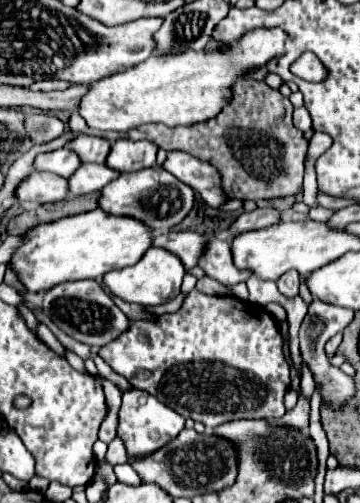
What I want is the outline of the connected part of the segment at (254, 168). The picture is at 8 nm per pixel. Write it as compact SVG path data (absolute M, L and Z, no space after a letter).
M238 80L232 86L232 98L222 108L222 112L206 122L198 122L192 126L164 126L164 124L144 124L138 128L132 128L128 132L128 138L132 140L152 140L164 150L186 150L218 168L222 174L222 186L224 192L230 198L240 200L274 200L274 198L286 198L296 196L302 192L302 178L304 178L304 164L308 158L308 138L292 124L292 102L280 94L280 90L270 88L264 82L252 82L252 80Z

